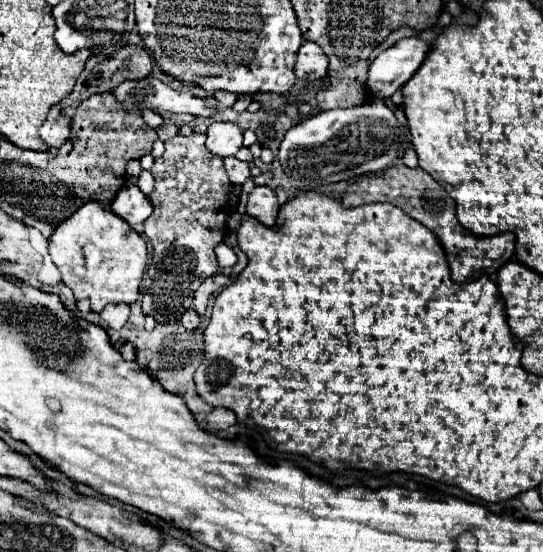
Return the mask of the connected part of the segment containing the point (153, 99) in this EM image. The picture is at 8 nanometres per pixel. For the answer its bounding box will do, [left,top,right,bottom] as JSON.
[113,76,217,118]

